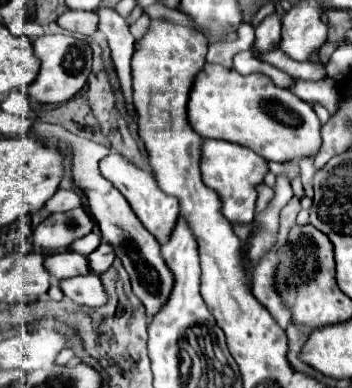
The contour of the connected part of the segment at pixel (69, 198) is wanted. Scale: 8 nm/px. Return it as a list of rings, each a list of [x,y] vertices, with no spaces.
[[[59,190],[45,204],[45,208],[49,212],[67,212],[67,210],[73,210],[79,206],[83,206],[83,192],[79,192],[79,190]]]

